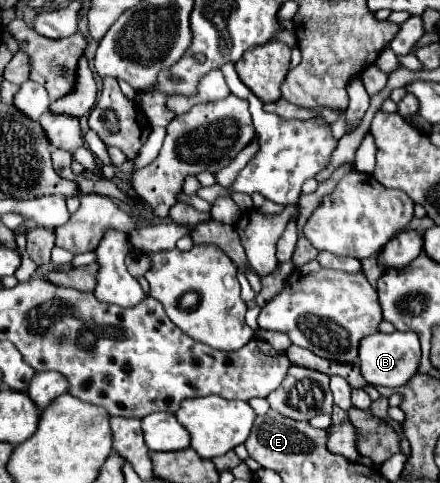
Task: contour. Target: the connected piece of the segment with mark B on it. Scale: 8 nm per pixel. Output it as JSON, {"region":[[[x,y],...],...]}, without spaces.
{"region":[[[392,332],[392,334],[372,334],[360,342],[360,370],[368,384],[398,388],[404,386],[416,372],[420,364],[420,342],[416,332]]]}

